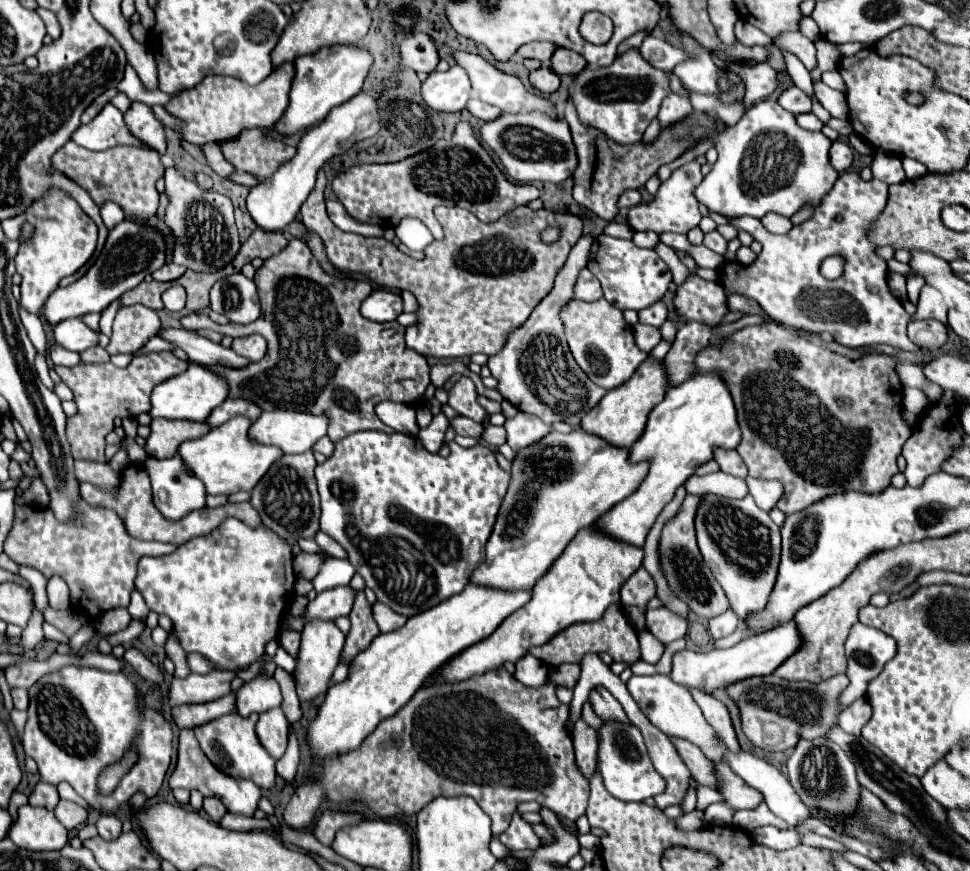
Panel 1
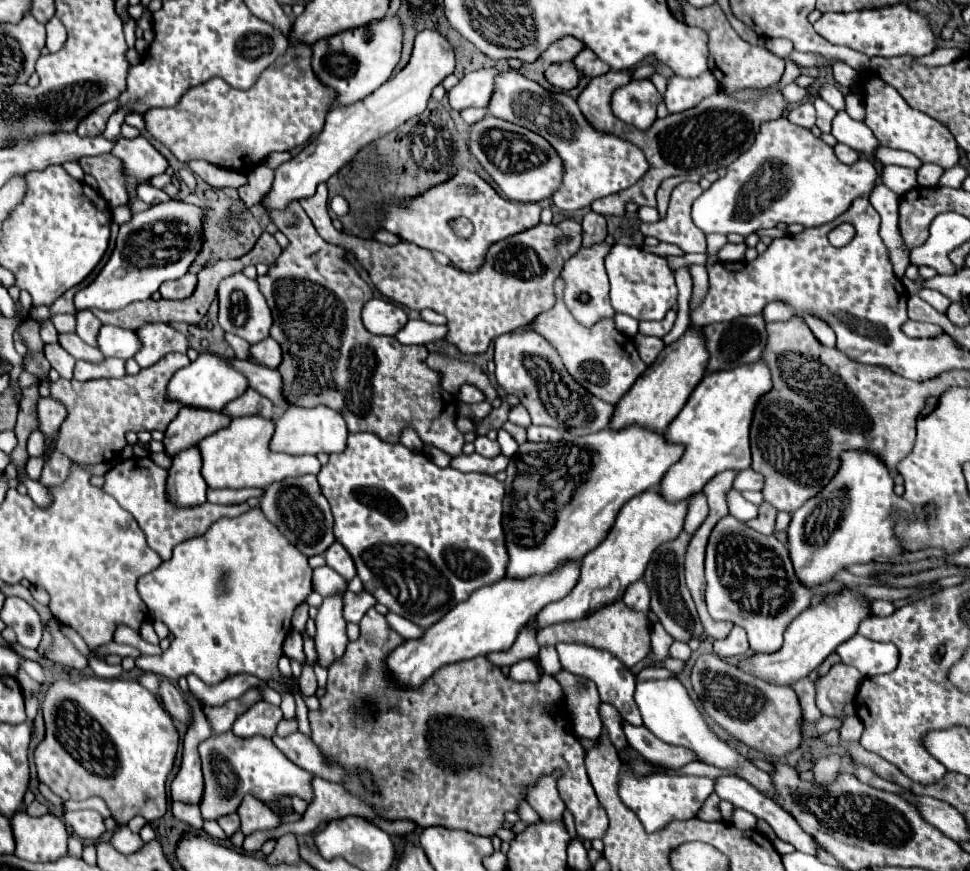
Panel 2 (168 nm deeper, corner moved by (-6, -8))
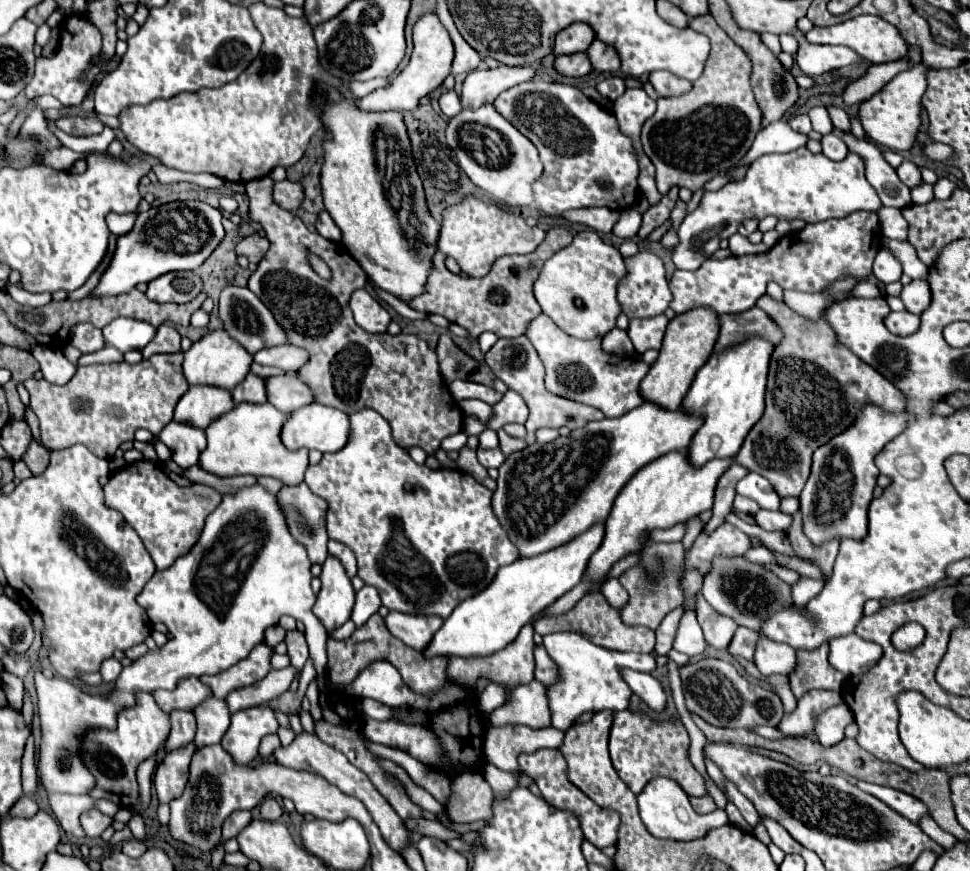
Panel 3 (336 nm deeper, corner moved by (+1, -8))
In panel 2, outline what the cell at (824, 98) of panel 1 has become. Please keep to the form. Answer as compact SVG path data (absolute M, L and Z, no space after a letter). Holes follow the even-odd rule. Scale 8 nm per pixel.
M845 110L837 112L837 116L835 116L835 120L833 120L833 130L831 130L831 134L833 134L839 142L851 146L853 150L861 152L861 154L867 156L867 158L873 158L871 154L873 154L873 150L879 146L879 144L877 144L877 138L873 136L873 132L871 132L863 122L853 120Z

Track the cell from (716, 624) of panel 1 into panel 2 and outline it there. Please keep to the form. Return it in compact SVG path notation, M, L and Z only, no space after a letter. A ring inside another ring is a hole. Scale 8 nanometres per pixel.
M735 626L727 638L715 640L715 654L717 656L743 656L749 650L747 634L741 630L741 626Z

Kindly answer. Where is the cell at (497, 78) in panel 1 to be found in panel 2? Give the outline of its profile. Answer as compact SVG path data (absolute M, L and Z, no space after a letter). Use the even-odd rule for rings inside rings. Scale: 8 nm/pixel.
M509 70L497 76L497 88L493 90L487 110L495 118L503 118L517 126L529 128L549 140L549 144L553 144L553 148L565 162L561 188L553 194L553 204L561 210L573 212L591 206L591 202L595 202L597 198L633 186L647 172L647 160L639 148L617 136L595 132L587 124L571 96L563 92L553 94L517 72Z

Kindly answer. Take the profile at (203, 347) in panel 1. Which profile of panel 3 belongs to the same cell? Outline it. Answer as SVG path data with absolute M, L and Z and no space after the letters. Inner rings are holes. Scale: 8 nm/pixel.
M292 374L268 378L266 390L268 390L268 402L280 408L282 412L292 412L314 402L310 386Z

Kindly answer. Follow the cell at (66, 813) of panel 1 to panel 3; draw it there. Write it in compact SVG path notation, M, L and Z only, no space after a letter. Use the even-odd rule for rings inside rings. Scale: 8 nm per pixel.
M88 810L80 816L80 824L86 830L86 836L90 838L98 838L114 820L106 814L102 814L100 810Z

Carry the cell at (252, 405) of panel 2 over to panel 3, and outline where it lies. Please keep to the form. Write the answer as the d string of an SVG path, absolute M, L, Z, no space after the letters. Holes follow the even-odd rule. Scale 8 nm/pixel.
M248 374L246 380L242 380L242 384L238 384L238 388L232 390L234 402L250 402L254 404L262 404L266 402L266 378L264 376L256 376L256 374Z

